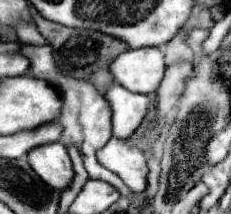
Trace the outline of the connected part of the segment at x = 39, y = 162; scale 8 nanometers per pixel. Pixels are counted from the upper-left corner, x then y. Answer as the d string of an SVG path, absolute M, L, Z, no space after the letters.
M53 142L49 146L39 146L27 154L31 168L39 174L39 178L53 190L65 190L71 186L75 176L71 158L61 142Z

